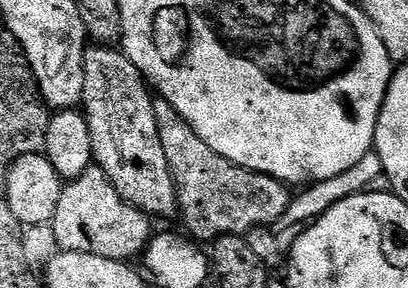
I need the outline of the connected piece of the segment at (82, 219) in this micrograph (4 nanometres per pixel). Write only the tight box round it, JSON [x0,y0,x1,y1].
[52,166,151,260]

